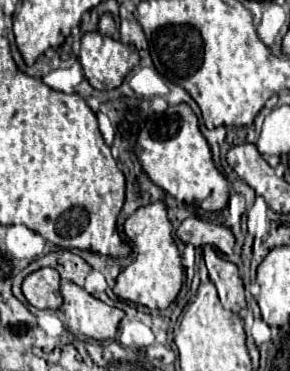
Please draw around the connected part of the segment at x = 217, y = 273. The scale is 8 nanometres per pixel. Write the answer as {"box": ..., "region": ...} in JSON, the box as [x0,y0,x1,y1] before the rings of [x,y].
{"box":[202,245,247,313],"region":[[[206,245],[202,250],[209,279],[215,283],[223,307],[233,313],[239,313],[243,307],[247,306],[247,302],[244,284],[237,267],[220,258],[211,245]]]}

